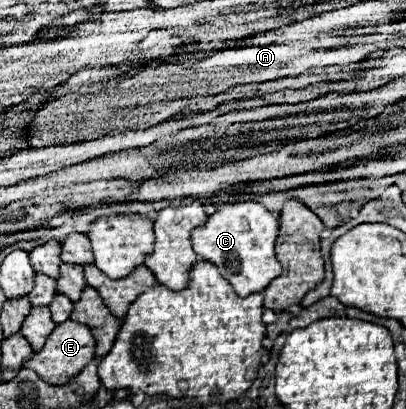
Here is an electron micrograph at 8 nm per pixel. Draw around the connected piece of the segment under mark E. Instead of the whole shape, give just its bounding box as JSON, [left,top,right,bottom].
[24,320,94,384]

